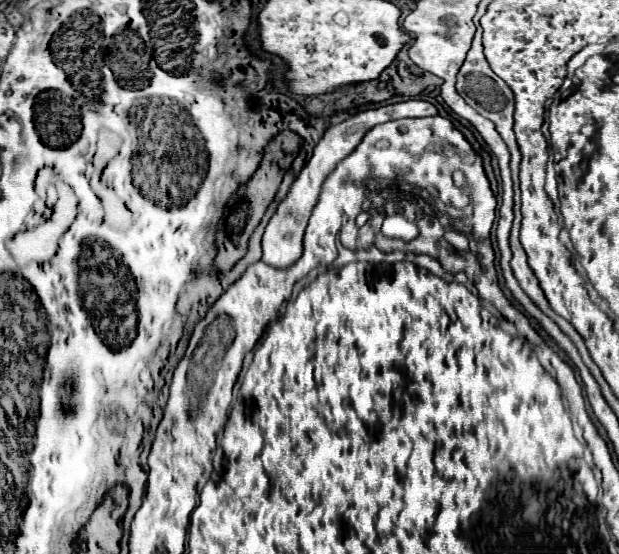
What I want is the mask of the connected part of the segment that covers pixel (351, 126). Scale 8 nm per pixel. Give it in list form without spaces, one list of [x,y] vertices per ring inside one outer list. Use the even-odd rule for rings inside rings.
[[[408,99],[408,101],[400,101],[396,105],[386,105],[386,107],[378,107],[378,109],[370,109],[370,111],[362,111],[356,113],[354,117],[346,119],[340,125],[334,125],[330,129],[326,129],[324,137],[320,139],[320,143],[316,145],[310,161],[304,165],[304,169],[300,171],[298,179],[292,183],[288,197],[278,205],[278,211],[274,213],[274,217],[270,219],[264,237],[262,237],[262,261],[266,265],[278,267],[278,269],[286,269],[290,267],[294,261],[298,261],[298,257],[302,255],[302,237],[310,219],[310,213],[314,209],[314,205],[318,203],[318,195],[322,189],[324,179],[328,177],[328,173],[346,157],[350,155],[358,143],[362,141],[362,137],[380,123],[386,123],[390,119],[404,119],[404,117],[432,117],[436,115],[436,107],[428,101],[420,101],[420,99]]]

